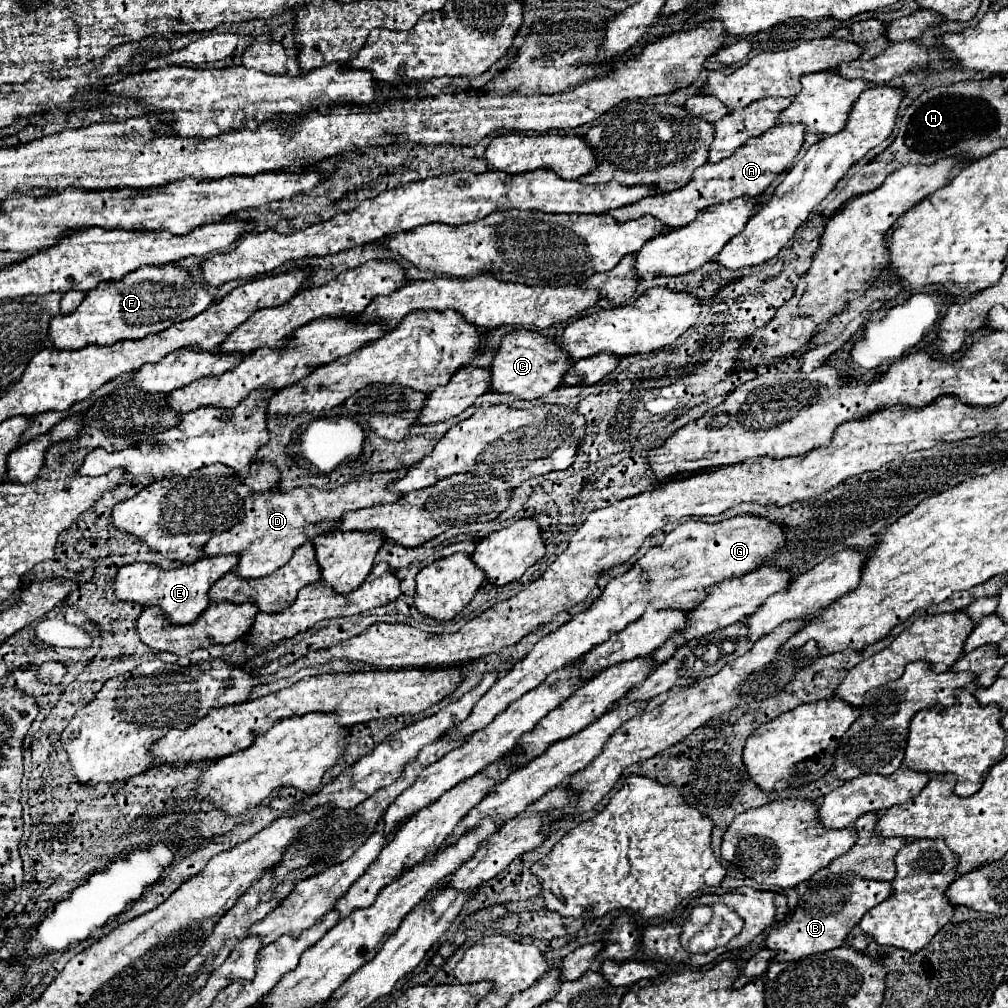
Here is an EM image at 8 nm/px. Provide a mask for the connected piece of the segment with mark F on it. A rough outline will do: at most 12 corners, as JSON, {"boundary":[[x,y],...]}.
{"boundary":[[179,264],[105,280],[51,320],[57,350],[159,334],[215,302]]}

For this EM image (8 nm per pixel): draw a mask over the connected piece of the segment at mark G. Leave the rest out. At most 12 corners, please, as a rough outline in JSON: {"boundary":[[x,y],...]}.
{"boundary":[[685,522],[591,608],[543,636],[445,732],[465,740],[551,672],[651,606],[705,588],[775,554],[783,526]]}

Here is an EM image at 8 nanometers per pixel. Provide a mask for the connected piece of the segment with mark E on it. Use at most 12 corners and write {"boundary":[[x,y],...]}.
{"boundary":[[217,554],[163,570],[133,562],[111,588],[125,602],[159,606],[191,624],[209,588],[239,562]]}

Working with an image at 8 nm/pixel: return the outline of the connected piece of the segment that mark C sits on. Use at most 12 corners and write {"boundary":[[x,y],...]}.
{"boundary":[[513,330],[495,354],[491,388],[535,400],[573,366],[555,338]]}

